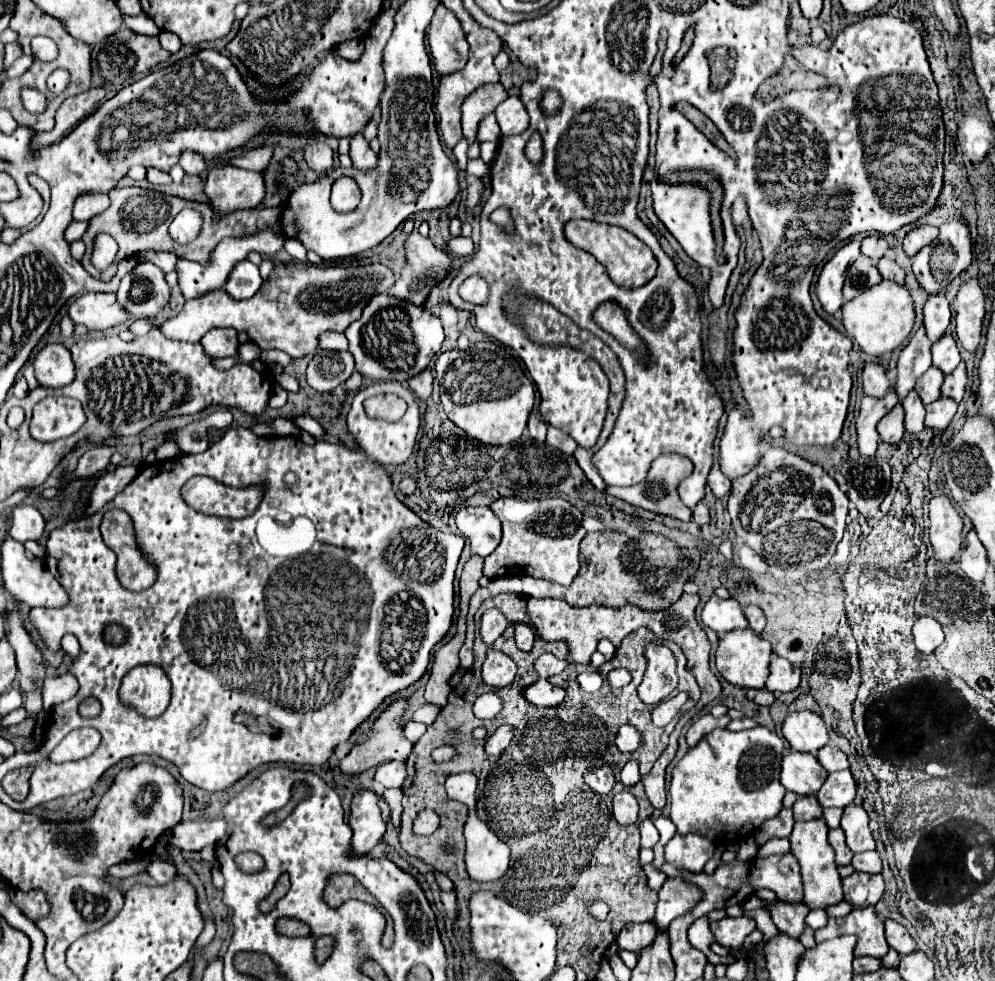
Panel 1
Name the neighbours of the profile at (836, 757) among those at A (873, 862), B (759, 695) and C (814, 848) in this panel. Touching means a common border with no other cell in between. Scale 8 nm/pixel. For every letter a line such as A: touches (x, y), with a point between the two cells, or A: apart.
A: apart
B: apart
C: apart

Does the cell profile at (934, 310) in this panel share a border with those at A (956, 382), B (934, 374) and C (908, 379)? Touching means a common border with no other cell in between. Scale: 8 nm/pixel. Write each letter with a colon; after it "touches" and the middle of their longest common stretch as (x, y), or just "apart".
A: apart
B: apart
C: touches (927, 334)

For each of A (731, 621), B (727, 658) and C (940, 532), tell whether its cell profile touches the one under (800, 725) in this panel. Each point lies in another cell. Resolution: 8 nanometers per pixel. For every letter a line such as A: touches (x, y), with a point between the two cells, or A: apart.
A: apart
B: apart
C: apart

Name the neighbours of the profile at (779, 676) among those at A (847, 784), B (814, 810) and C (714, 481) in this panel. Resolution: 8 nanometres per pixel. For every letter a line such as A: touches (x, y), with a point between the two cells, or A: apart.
A: apart
B: apart
C: apart

